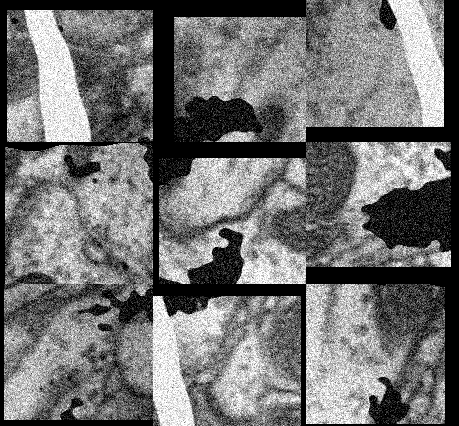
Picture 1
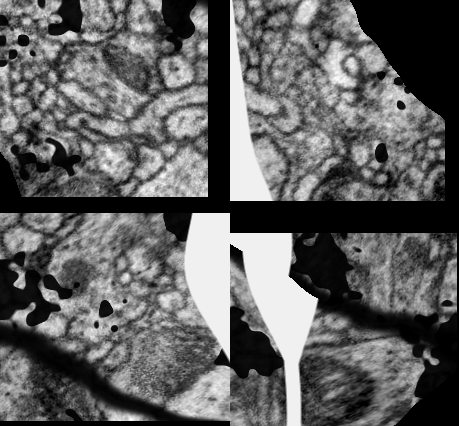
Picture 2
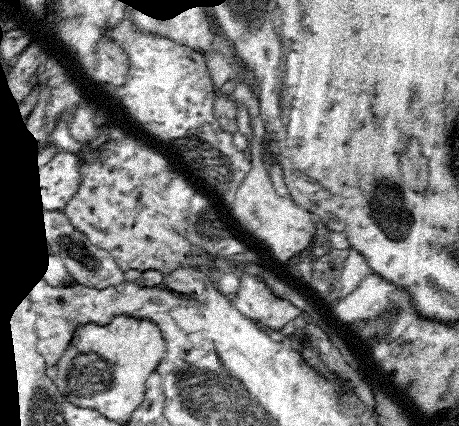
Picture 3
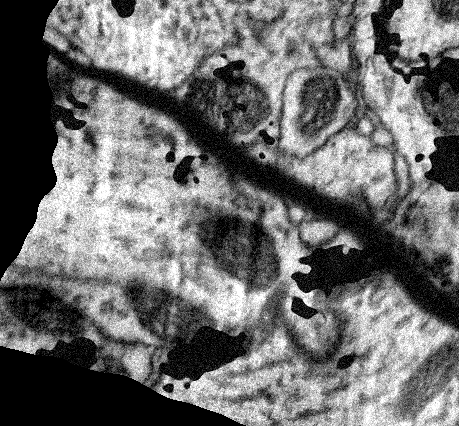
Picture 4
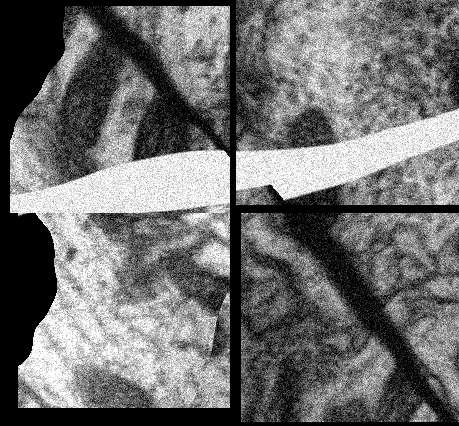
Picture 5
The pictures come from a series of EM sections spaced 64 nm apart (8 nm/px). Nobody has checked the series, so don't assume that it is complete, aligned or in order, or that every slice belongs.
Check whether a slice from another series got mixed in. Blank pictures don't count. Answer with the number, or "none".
2

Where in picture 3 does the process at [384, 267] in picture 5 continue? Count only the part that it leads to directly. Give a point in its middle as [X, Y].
[182, 280]

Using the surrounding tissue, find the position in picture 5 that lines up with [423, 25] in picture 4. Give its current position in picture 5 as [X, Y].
[448, 346]

